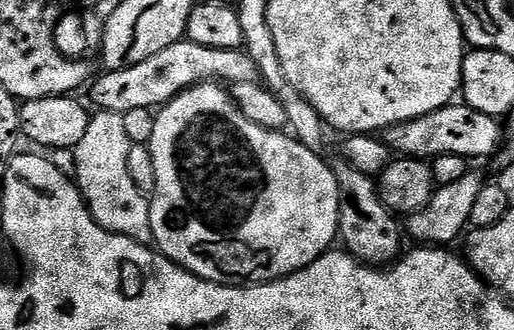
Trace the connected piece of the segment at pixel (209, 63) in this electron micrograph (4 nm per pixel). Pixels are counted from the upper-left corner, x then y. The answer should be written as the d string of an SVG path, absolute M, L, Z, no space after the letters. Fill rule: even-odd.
M185 38L176 44L168 44L168 48L148 56L148 60L140 64L132 64L132 68L106 70L99 78L97 75L89 87L90 98L98 110L107 110L113 114L126 115L136 109L154 112L168 105L177 94L204 82L217 81L232 86L255 82L260 76L258 64L243 49L206 48Z

